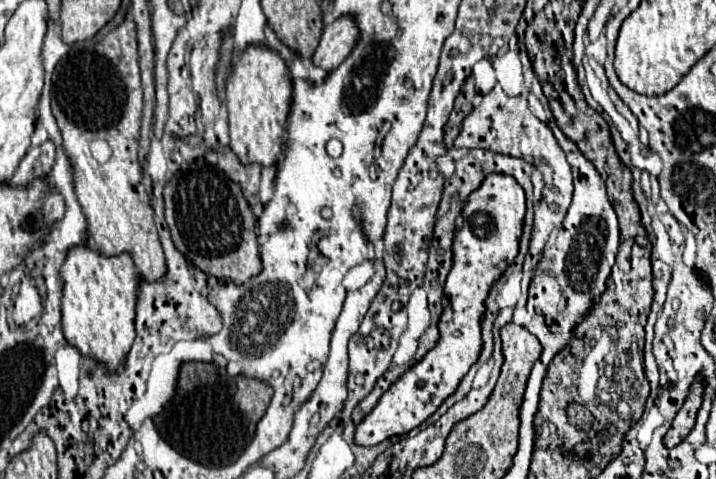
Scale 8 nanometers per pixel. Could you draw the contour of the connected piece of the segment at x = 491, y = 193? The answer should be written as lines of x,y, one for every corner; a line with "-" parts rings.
488,174
462,208
462,226
452,240
452,268
444,282
446,306
442,310
438,332
440,338
426,356
404,372
378,400
370,414
356,426
354,442
358,446
376,446
386,438
400,436
420,426
438,406
458,388
470,366
482,350
480,320
484,316
484,300
490,286
508,268
508,258
516,258
522,234
526,198
522,186
506,174

